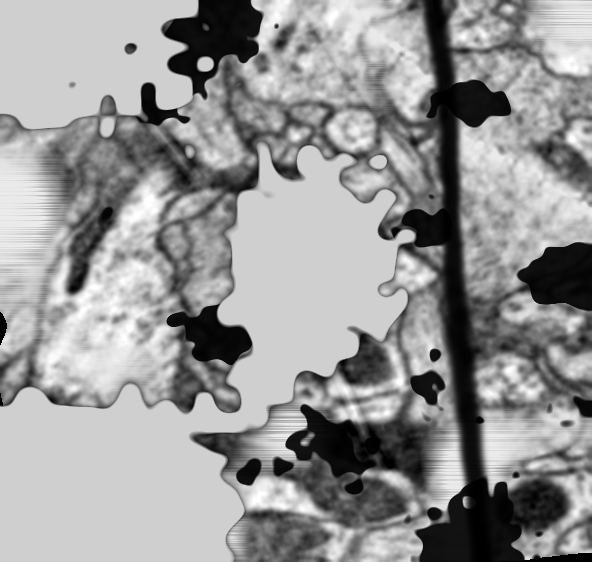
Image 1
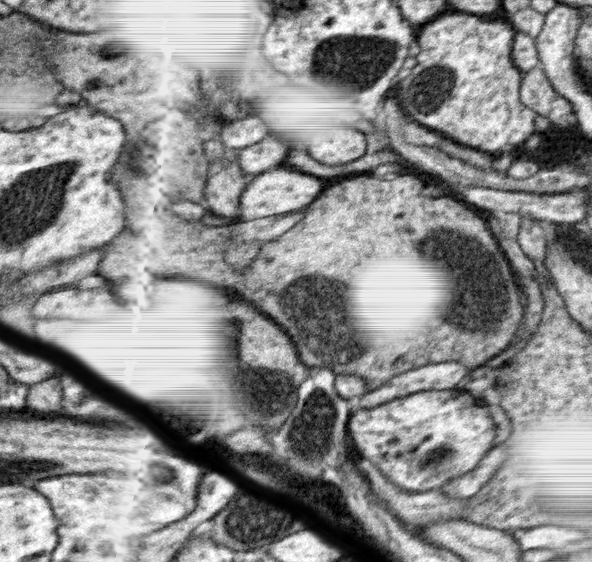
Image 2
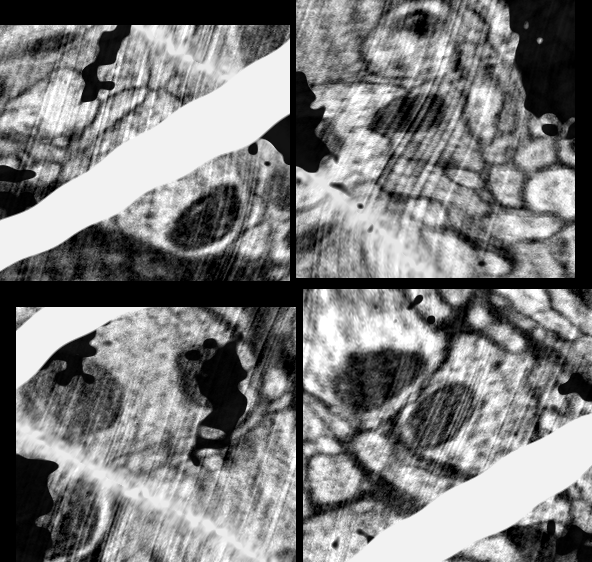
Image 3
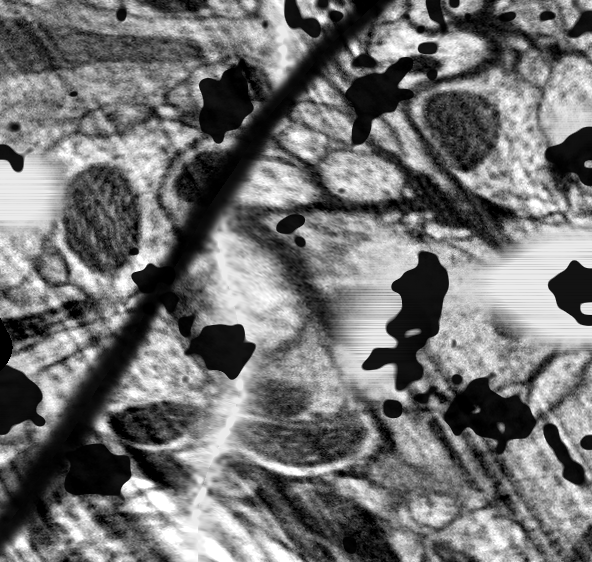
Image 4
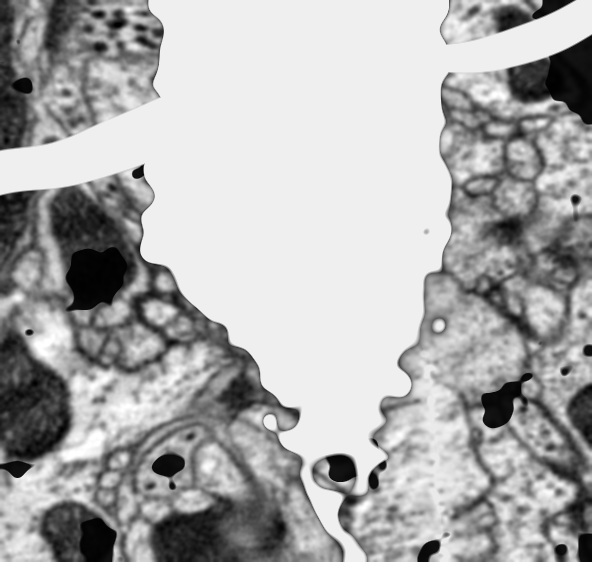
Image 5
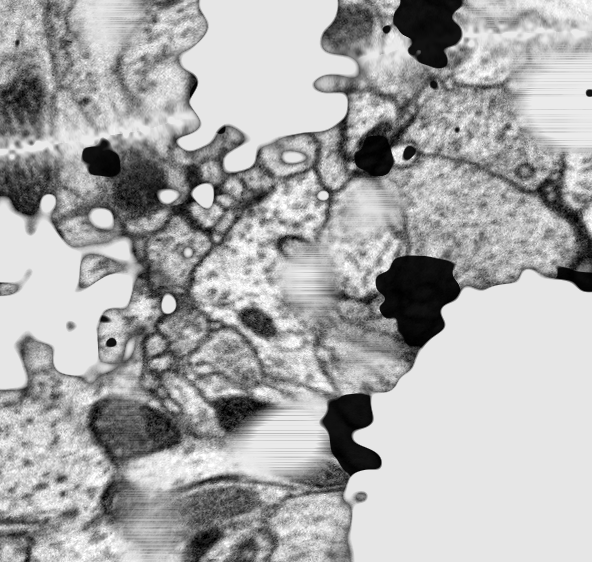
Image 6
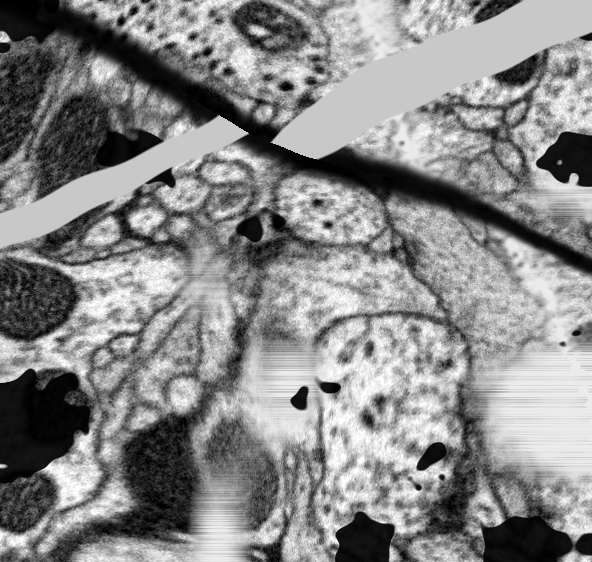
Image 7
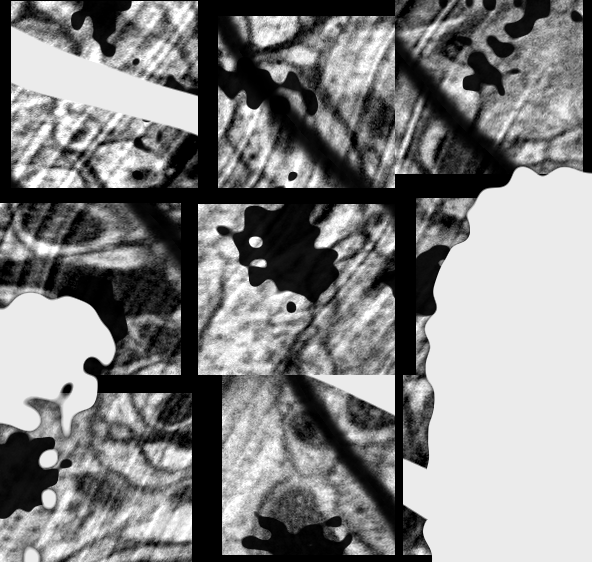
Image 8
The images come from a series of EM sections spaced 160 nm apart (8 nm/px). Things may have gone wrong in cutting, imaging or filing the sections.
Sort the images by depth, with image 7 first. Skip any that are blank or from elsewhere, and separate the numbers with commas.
7, 5, 6, 1, 8, 4, 3, 2

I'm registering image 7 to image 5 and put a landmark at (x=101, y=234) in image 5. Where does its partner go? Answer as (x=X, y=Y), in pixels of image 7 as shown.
(x=99, y=127)

